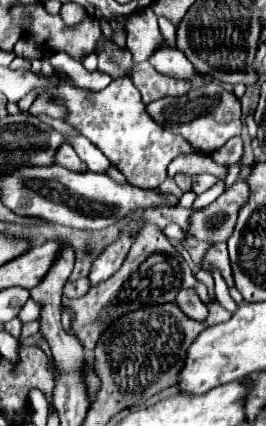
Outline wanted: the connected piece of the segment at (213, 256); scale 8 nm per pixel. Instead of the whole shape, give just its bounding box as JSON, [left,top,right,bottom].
[202,243,234,285]

